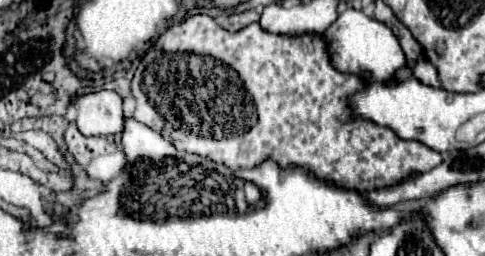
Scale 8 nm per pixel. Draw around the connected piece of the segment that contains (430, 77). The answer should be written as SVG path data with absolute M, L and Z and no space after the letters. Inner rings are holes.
M420 58L414 66L414 76L416 80L420 80L422 84L428 84L432 88L438 88L440 82L438 82L438 74L436 74L436 68L426 60L426 58Z

